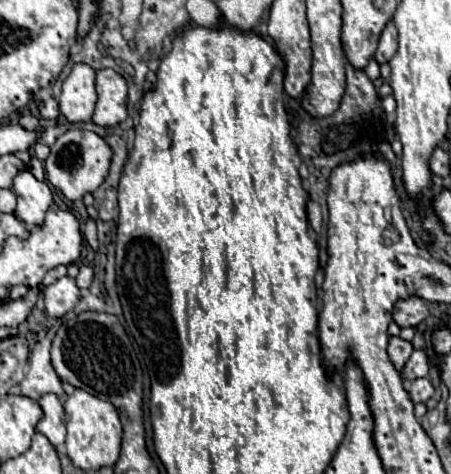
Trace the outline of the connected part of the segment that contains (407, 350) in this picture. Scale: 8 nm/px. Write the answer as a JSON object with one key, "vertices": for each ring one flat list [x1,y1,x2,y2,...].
{"vertices":[[391,336,387,352,389,352,389,358,395,364,395,368,401,370,403,364,409,360,411,352,413,352,413,346,411,346,411,342,407,342,407,340,399,338,399,336]]}

